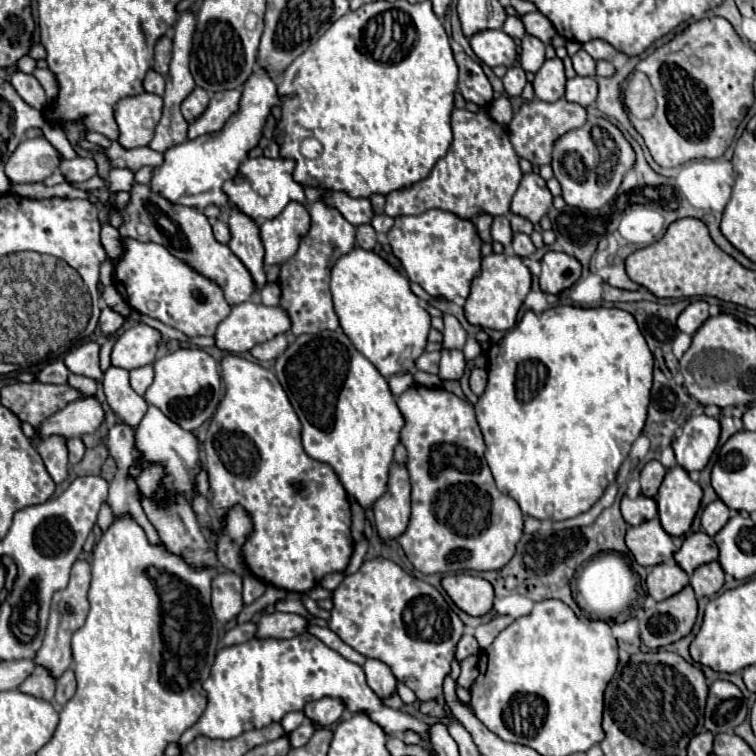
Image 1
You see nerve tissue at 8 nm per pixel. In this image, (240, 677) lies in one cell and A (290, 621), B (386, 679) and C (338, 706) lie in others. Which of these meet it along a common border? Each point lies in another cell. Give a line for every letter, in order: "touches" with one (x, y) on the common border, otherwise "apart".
A: touches (281, 638)
B: touches (368, 684)
C: touches (332, 697)

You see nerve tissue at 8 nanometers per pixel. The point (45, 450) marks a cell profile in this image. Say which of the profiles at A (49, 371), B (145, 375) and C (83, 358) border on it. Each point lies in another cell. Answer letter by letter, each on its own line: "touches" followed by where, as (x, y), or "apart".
A: apart
B: apart
C: apart

